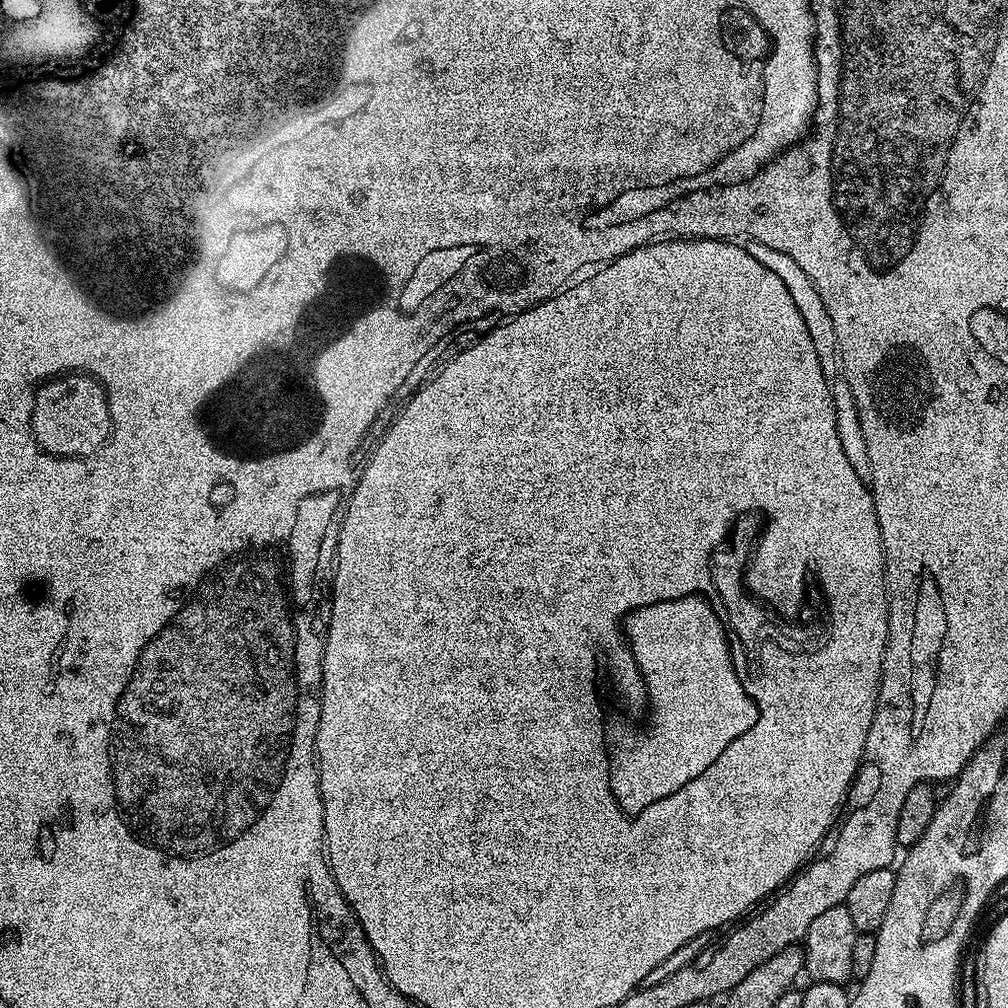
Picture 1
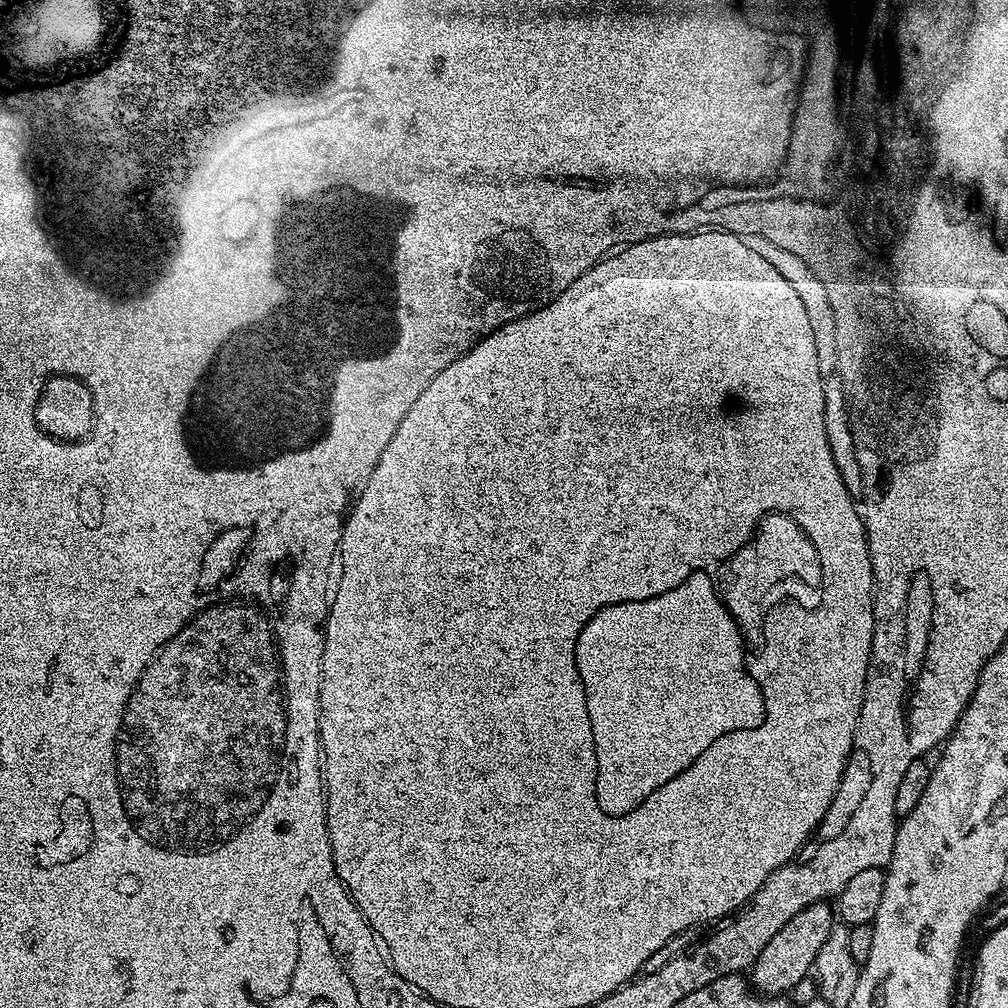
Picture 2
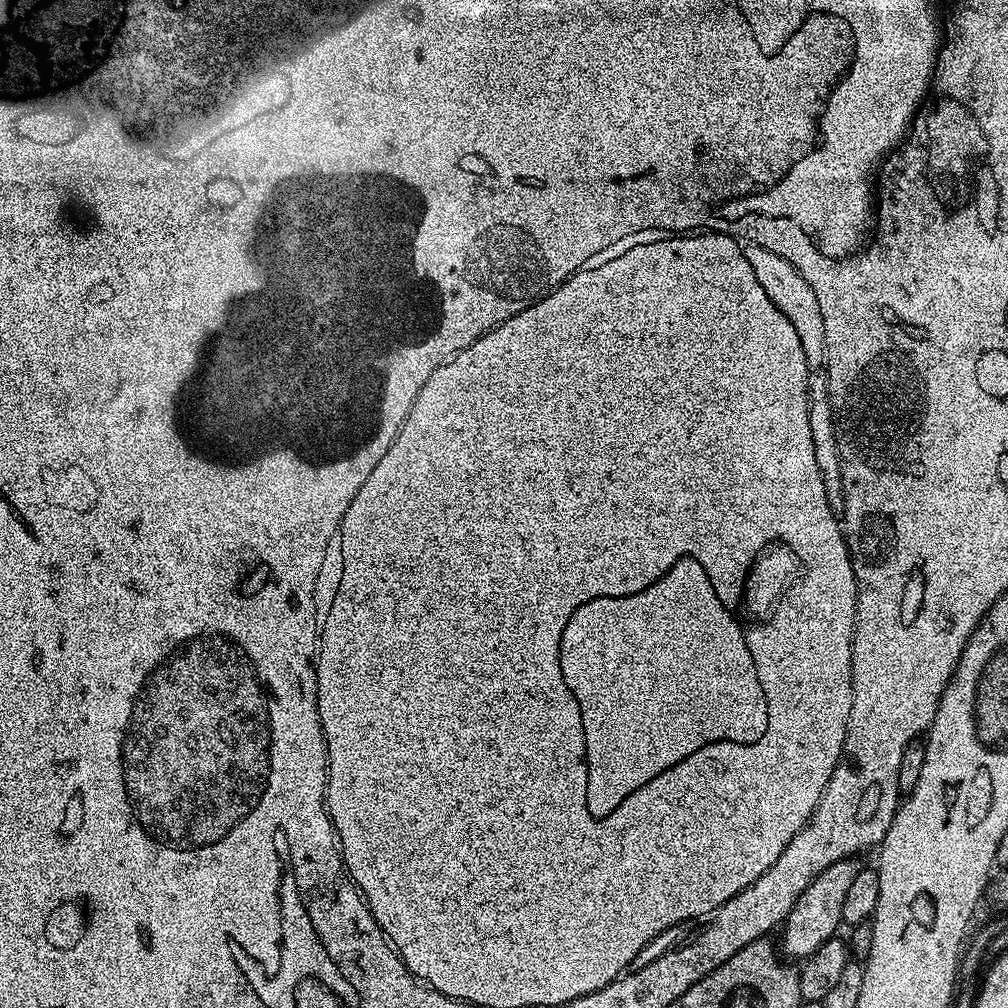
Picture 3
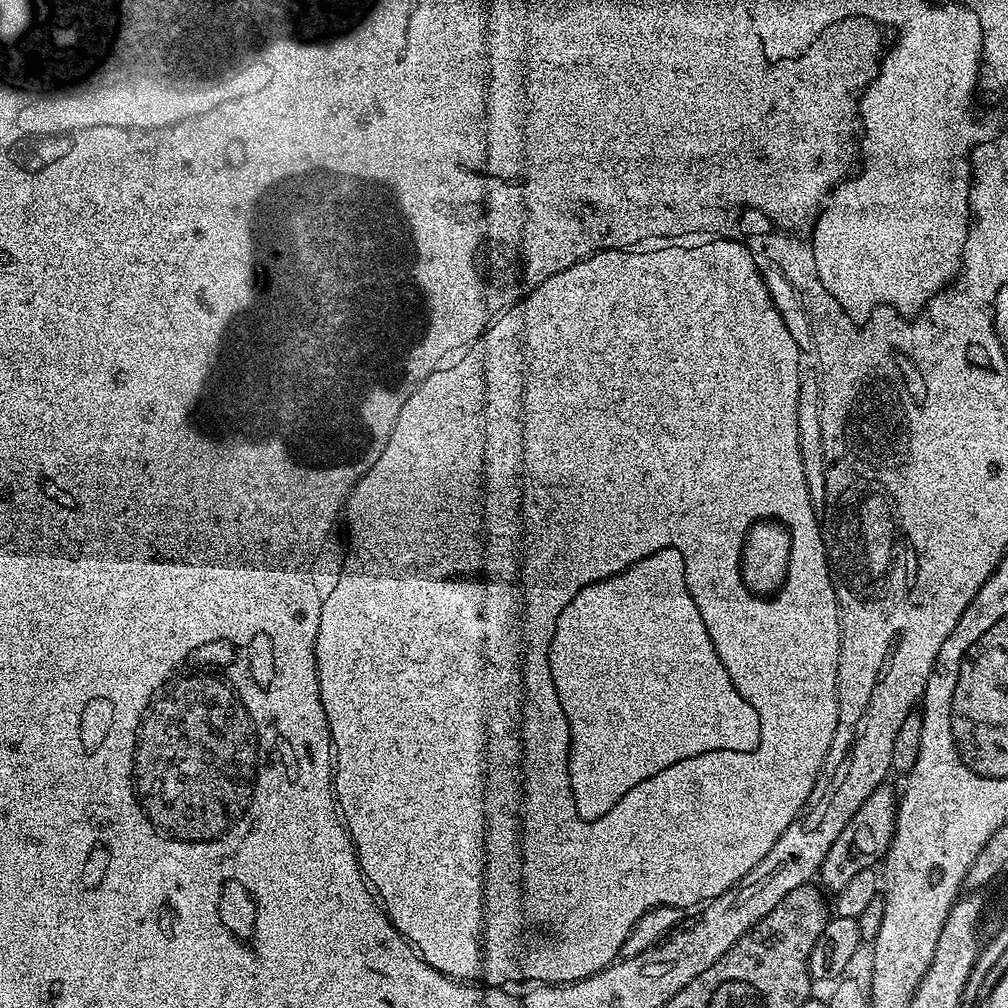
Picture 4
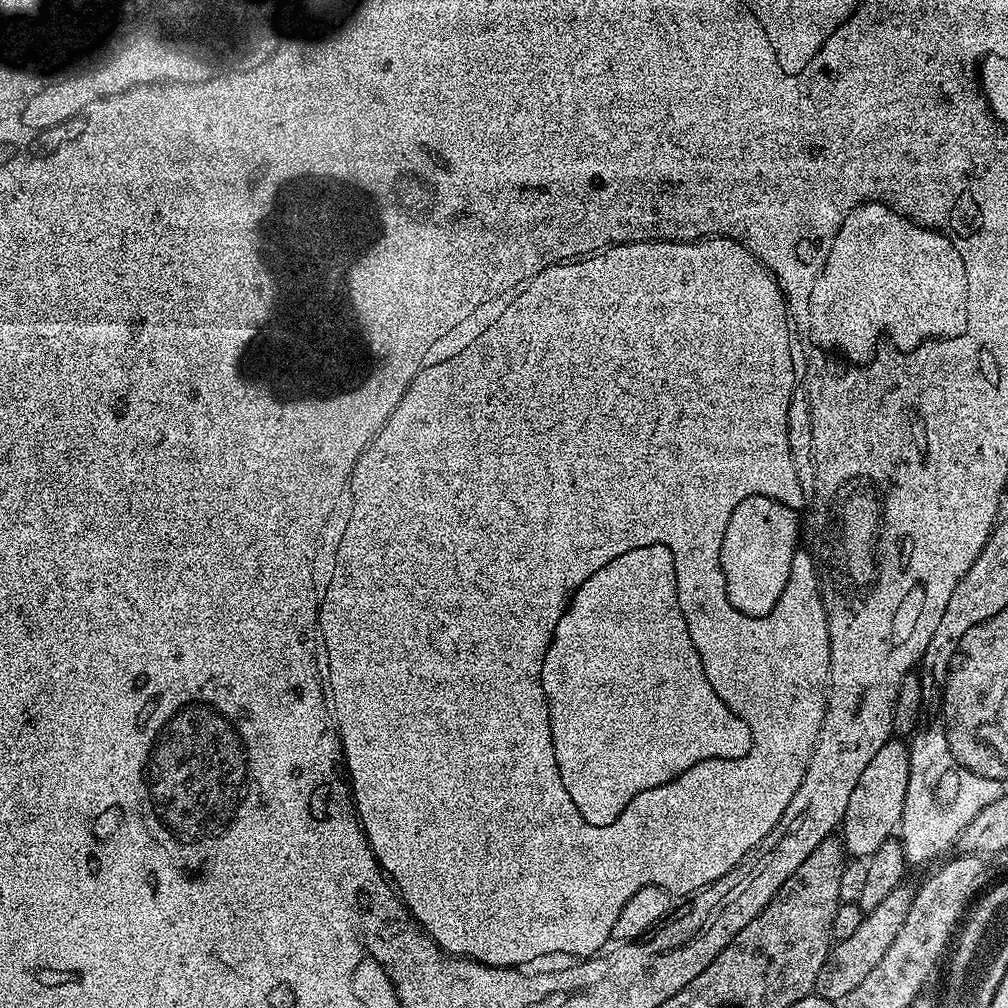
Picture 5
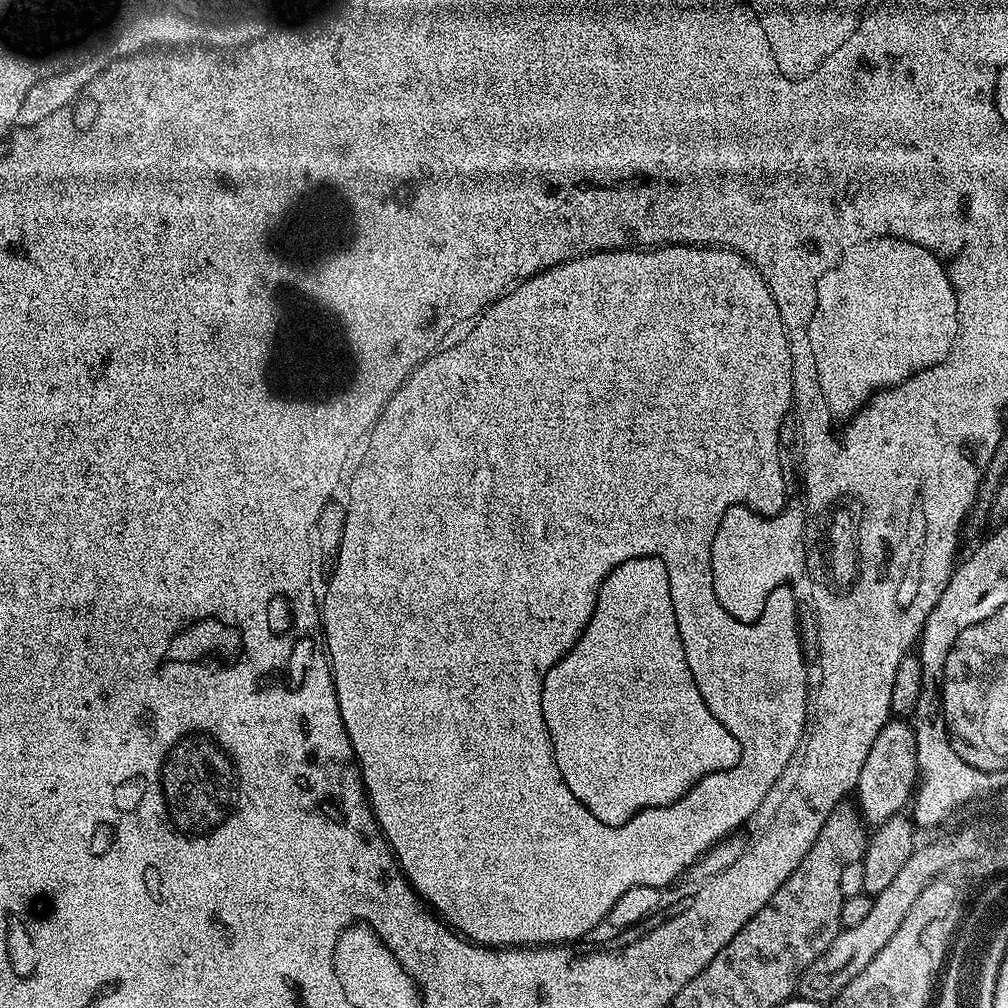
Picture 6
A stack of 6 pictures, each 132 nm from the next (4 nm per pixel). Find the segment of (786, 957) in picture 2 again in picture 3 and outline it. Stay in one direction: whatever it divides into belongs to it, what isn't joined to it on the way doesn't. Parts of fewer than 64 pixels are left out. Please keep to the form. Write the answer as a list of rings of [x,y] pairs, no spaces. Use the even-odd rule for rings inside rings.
[[[849,858],[834,862],[834,866],[826,866],[826,870],[822,870],[822,874],[818,874],[818,878],[814,878],[814,882],[806,886],[806,890],[802,890],[798,902],[794,902],[794,906],[788,911],[788,919],[782,925],[782,952],[785,957],[803,958],[814,954],[818,946],[839,933],[836,931],[842,928],[842,901],[846,898],[850,885],[854,883],[854,878],[858,878],[862,867],[861,861],[858,861],[859,859]]]

